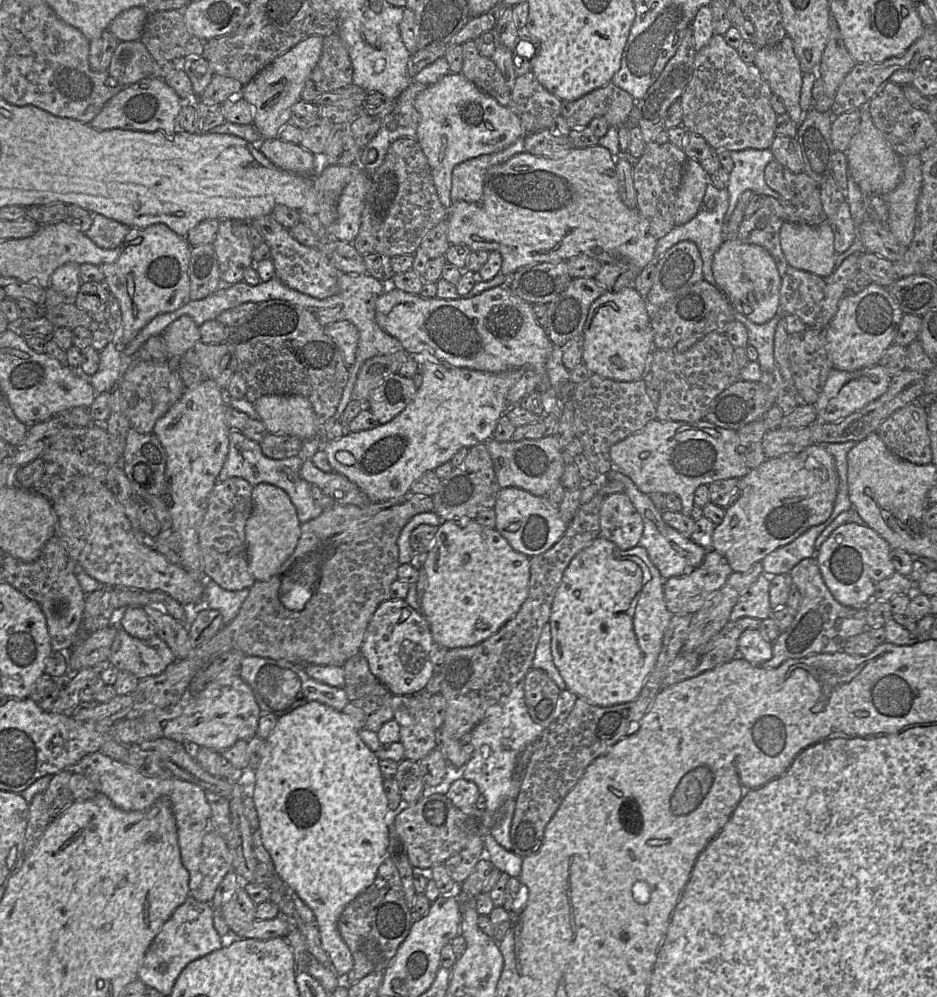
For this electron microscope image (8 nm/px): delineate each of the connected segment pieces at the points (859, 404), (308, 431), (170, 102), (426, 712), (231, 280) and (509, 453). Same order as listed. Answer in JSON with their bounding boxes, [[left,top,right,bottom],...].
[[814,364,891,423],[253,395,318,440],[89,77,186,136],[392,690,438,762],[211,219,254,286],[484,436,564,496]]

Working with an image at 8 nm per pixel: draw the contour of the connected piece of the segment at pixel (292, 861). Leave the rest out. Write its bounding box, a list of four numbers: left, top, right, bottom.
[247,701,396,978]

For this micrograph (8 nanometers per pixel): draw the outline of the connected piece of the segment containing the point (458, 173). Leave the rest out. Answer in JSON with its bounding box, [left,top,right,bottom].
[451,138,525,202]

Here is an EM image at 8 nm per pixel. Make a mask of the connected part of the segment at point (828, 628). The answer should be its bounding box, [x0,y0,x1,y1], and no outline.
[760,557,866,668]

